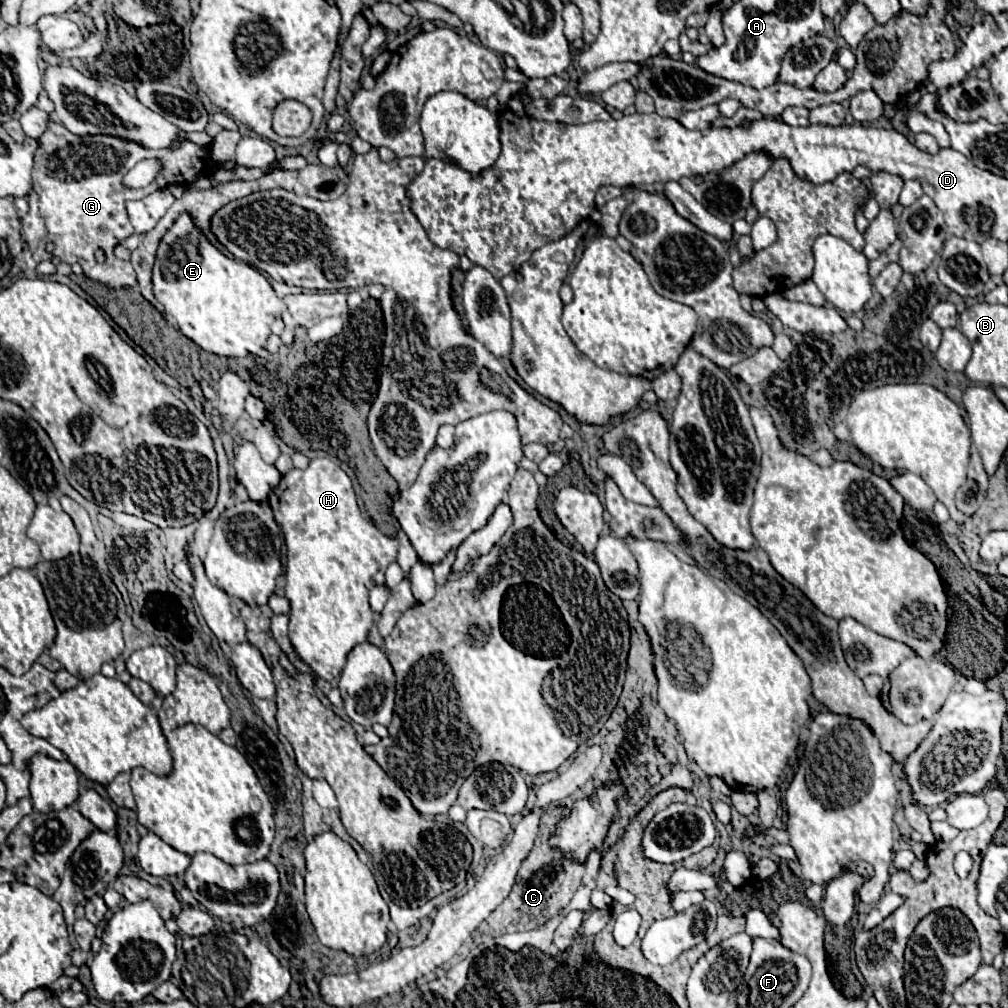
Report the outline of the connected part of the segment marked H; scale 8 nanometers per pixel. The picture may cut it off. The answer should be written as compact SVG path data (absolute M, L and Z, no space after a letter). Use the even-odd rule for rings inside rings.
M311 459L307 469L291 469L289 473L285 473L281 477L281 483L269 493L269 505L273 509L275 521L281 525L281 531L285 535L285 545L287 545L285 597L289 599L289 605L291 605L291 609L289 609L289 637L291 637L291 643L297 649L297 653L301 655L301 659L311 665L311 669L317 673L317 677L323 677L325 681L331 683L333 679L337 679L341 675L341 671L343 671L343 667L347 663L347 655L353 651L353 647L367 641L367 635L369 635L369 629L371 629L369 625L373 625L373 612L369 604L369 591L371 591L373 585L379 585L379 583L385 581L385 569L383 569L383 565L377 565L377 561L375 561L375 545L399 545L399 541L383 535L373 523L369 523L361 515L359 505L357 505L357 497L353 493L351 479L347 477L347 473L337 463L333 463L329 459Z

